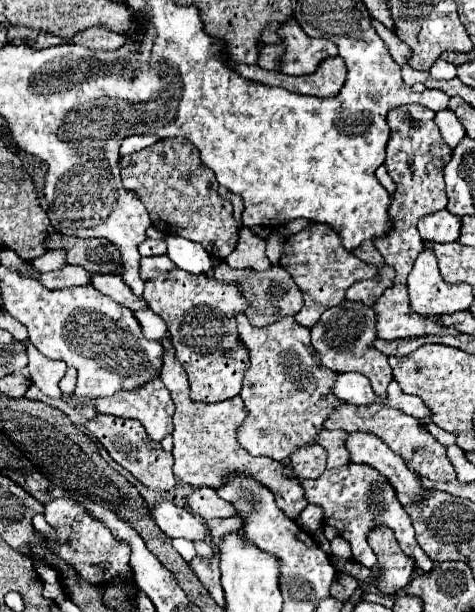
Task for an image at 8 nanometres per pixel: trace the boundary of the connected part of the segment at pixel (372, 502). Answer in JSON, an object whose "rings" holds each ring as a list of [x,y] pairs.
{"rings":[[[347,464],[343,468],[335,468],[335,470],[325,470],[317,480],[303,480],[299,478],[291,466],[285,466],[285,474],[289,478],[295,478],[303,490],[305,490],[305,500],[309,504],[317,504],[323,508],[323,522],[329,526],[335,526],[341,534],[341,538],[345,538],[351,544],[351,552],[353,552],[353,560],[367,566],[367,568],[375,568],[377,560],[375,554],[371,550],[371,546],[367,544],[367,532],[383,522],[389,528],[393,528],[395,538],[401,546],[401,550],[411,556],[415,560],[415,564],[427,572],[433,568],[433,562],[427,558],[427,554],[421,550],[421,546],[415,540],[415,530],[411,526],[411,520],[407,516],[407,512],[403,510],[403,506],[399,504],[395,490],[391,488],[391,484],[377,474],[375,468],[369,468],[365,464]]]}

